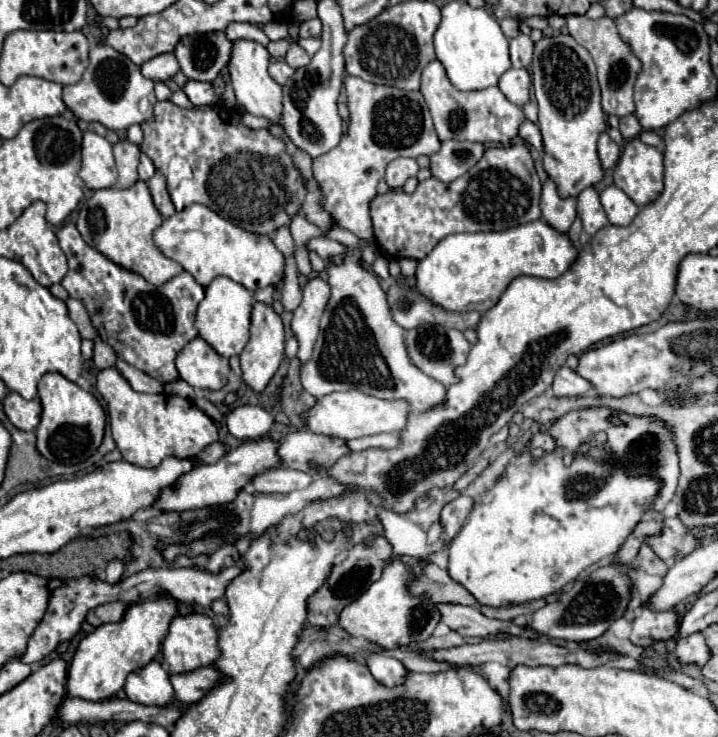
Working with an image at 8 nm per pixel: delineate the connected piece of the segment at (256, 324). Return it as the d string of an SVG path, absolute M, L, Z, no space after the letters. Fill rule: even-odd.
M254 301L252 307L252 327L250 327L250 341L244 347L240 355L240 365L242 365L242 379L254 389L262 391L272 375L276 373L280 361L284 355L284 325L280 315L274 311L272 305L264 305L260 301Z

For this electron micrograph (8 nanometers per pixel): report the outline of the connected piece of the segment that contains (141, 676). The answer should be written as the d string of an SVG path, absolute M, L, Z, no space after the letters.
M150 661L146 667L130 673L124 691L130 701L142 705L168 705L174 699L170 673L158 661Z

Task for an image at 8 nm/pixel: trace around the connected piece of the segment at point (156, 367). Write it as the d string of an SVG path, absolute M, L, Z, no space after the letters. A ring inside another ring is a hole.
M66 223L62 229L58 229L56 237L68 257L70 267L62 279L62 287L70 293L70 297L76 297L86 305L98 335L116 351L118 357L148 373L156 381L176 381L178 371L174 367L174 359L178 351L198 335L194 315L198 303L204 299L204 287L198 285L186 271L156 287L142 275L116 265L100 251L90 247L80 237L74 223Z

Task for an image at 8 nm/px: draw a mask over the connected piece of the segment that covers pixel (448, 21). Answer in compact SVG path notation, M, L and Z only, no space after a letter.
M450 1L442 7L442 21L434 33L434 47L436 47L436 59L444 65L450 83L460 91L478 91L492 87L498 83L502 73L510 69L508 39L504 37L500 25L486 9L474 9L466 1Z

